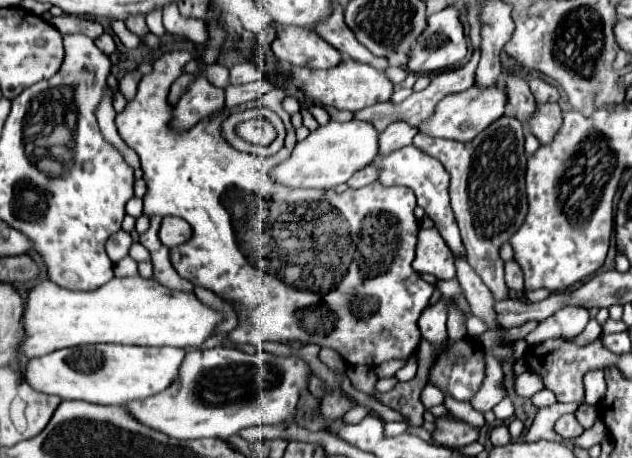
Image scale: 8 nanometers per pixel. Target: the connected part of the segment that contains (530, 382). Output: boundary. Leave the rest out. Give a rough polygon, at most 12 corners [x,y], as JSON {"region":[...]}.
{"region":[[523,372],[515,380],[515,392],[531,398],[545,384],[535,372]]}

